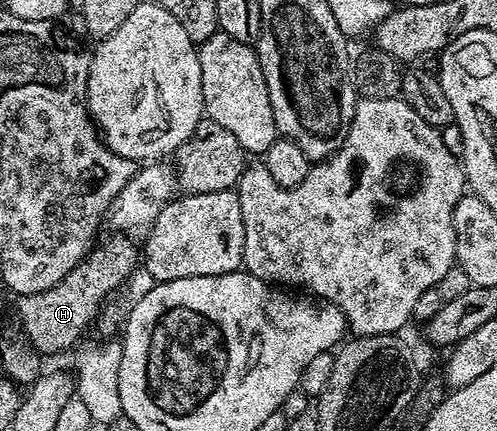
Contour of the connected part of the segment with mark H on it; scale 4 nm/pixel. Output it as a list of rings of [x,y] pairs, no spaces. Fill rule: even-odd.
[[[113,235],[110,241],[102,240],[63,279],[47,291],[39,291],[30,297],[18,300],[17,313],[21,316],[24,336],[41,355],[61,353],[69,349],[89,329],[89,324],[101,313],[105,300],[124,286],[139,268],[139,245],[129,235]],[[102,244],[102,245],[101,245]],[[101,245],[101,246],[100,246]]]

